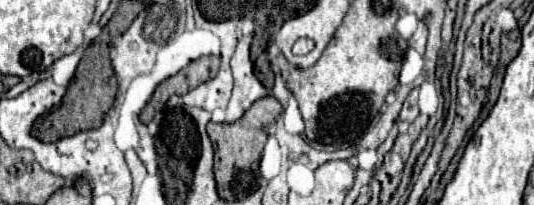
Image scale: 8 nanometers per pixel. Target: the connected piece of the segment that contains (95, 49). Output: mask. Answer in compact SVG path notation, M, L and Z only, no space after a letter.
M104 30L96 40L92 40L78 64L74 80L68 86L66 96L62 98L60 108L50 110L48 114L40 116L34 124L32 134L42 142L56 142L64 136L72 136L82 130L98 128L104 122L104 116L114 104L114 96L118 92L114 68L110 64L110 32Z

